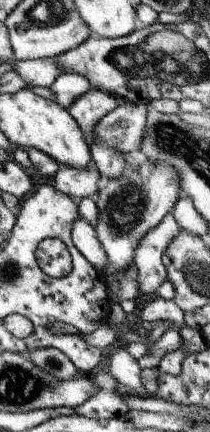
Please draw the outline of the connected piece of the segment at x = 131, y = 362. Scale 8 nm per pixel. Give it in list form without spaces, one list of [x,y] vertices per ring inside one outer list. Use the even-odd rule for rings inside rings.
[[[125,348],[115,350],[109,356],[108,370],[117,383],[131,388],[138,397],[147,394],[139,380],[139,373],[142,369],[137,366],[137,362],[125,351]]]

